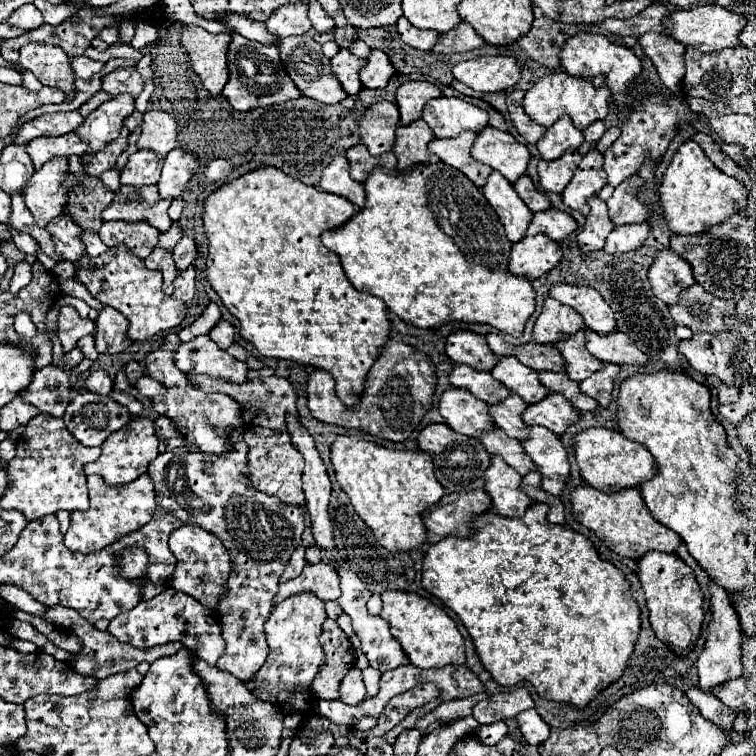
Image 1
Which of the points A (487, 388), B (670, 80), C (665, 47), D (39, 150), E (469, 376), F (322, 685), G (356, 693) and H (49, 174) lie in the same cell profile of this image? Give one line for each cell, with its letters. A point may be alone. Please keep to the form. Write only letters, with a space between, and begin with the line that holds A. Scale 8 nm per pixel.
A E
B C
D
F
G
H

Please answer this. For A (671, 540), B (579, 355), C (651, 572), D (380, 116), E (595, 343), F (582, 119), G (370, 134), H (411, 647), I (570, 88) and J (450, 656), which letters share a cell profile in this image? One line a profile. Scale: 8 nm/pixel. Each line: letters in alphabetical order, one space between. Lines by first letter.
A
B
C
D G
E
F I
H J

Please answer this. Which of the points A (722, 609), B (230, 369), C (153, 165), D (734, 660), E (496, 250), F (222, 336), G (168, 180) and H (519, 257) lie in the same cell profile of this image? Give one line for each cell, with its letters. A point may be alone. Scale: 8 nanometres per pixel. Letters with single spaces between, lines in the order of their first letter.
A D
B
C
E
F
G
H

